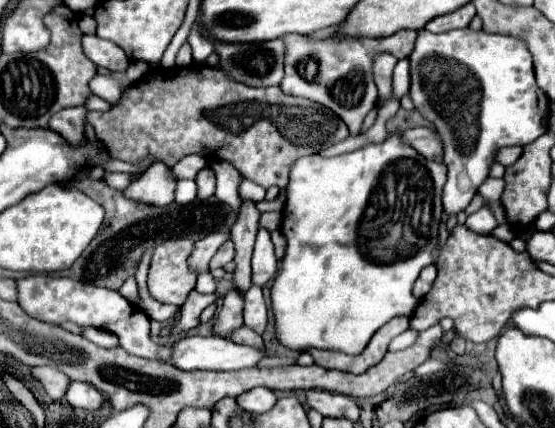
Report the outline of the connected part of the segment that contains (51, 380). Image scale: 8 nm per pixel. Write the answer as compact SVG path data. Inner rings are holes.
M49 366L31 368L31 374L33 374L33 378L37 378L41 382L47 396L51 396L53 400L63 398L65 390L67 390L67 384L71 382L67 376L63 376L63 372L59 372L57 368L49 368Z

